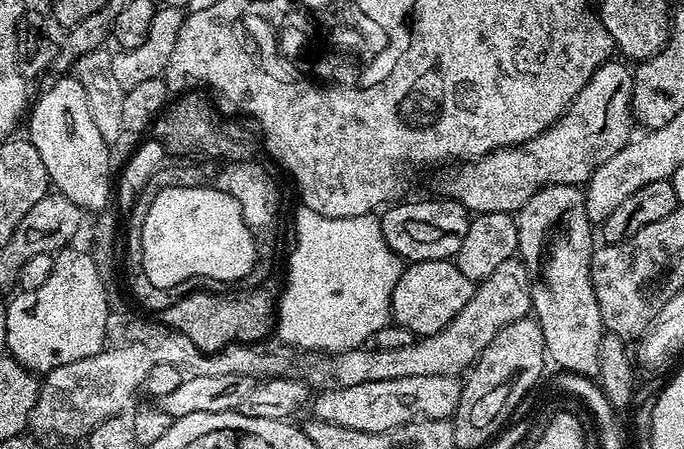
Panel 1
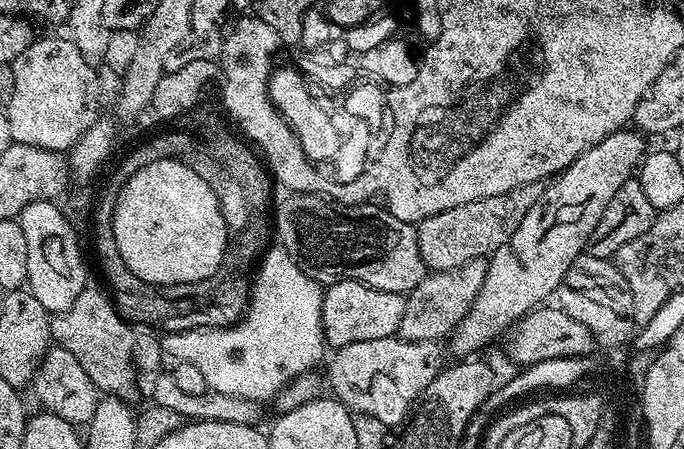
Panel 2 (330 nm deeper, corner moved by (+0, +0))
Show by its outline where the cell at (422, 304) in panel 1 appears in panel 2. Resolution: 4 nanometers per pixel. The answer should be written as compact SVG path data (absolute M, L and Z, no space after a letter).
M337 279L323 289L322 326L325 341L333 349L350 342L370 342L370 338L386 338L399 333L400 323L406 314L406 296L403 292L376 290L357 280Z

